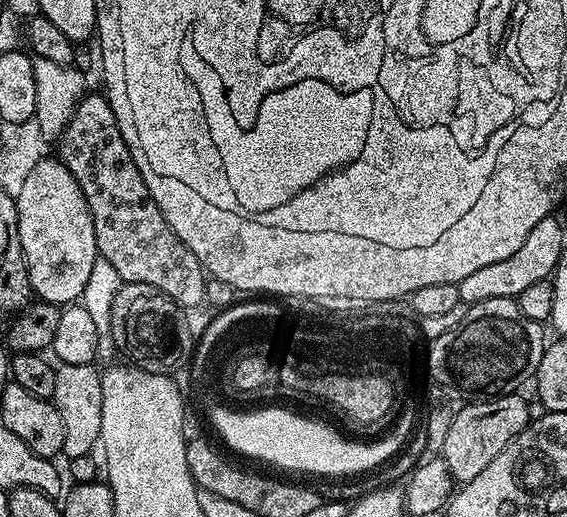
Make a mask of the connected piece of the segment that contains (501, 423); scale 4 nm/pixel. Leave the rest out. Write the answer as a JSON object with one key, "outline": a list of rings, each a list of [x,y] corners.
{"outline":[[[516,393],[464,404],[457,413],[457,419],[449,423],[449,431],[441,450],[452,482],[466,483],[477,479],[477,475],[481,475],[481,471],[485,471],[485,467],[489,467],[489,463],[493,463],[493,459],[497,459],[507,444],[529,424],[529,409],[530,404]]]}

